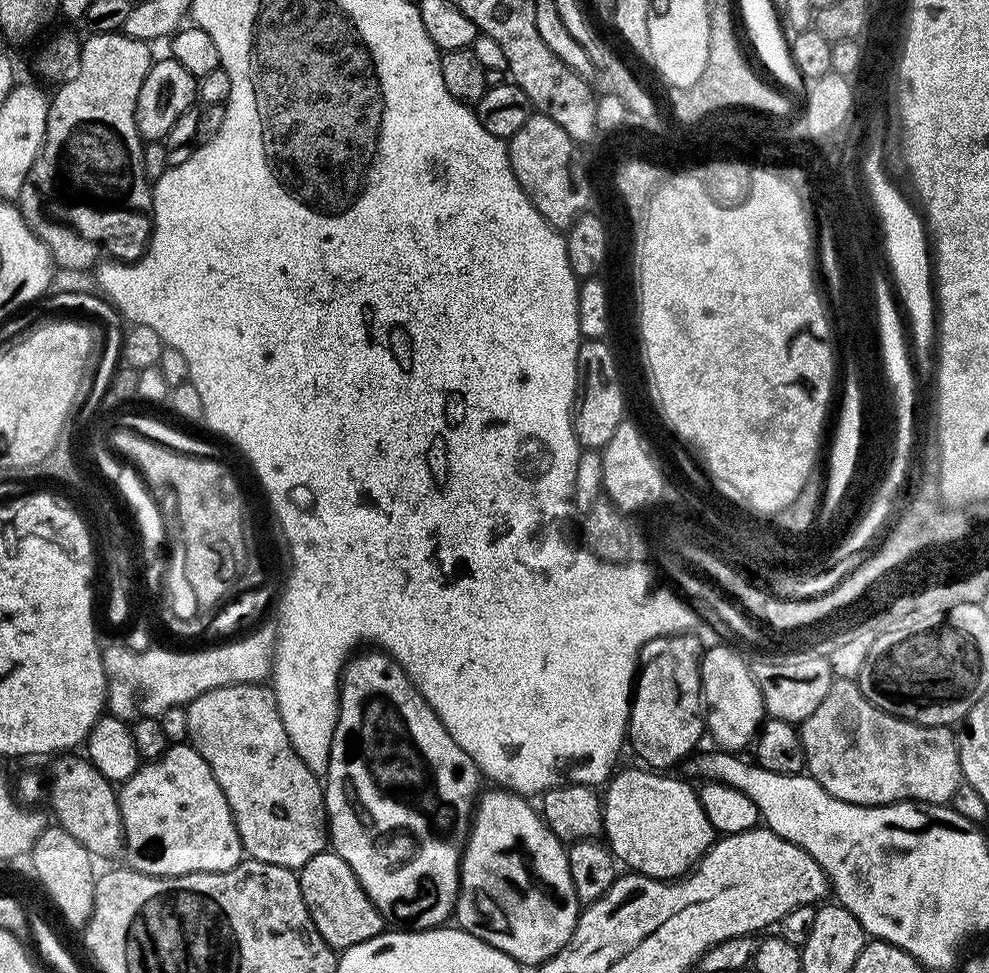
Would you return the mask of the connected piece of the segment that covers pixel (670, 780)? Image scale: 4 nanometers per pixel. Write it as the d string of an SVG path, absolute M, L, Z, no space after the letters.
M622 768L602 792L603 839L607 847L633 873L655 880L681 879L718 836L710 826L710 818L706 818L706 810L702 810L699 791L660 770Z

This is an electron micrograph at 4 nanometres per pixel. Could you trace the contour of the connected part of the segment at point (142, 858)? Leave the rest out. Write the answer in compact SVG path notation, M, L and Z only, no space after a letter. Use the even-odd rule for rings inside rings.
M173 743L164 751L162 758L141 763L135 774L119 785L118 799L120 801L120 818L124 827L124 851L122 856L123 859L128 859L125 860L127 867L131 868L133 872L141 872L143 876L185 876L195 872L225 872L233 868L235 864L239 864L245 855L236 823L232 817L232 811L226 802L226 794L222 794L222 786L218 786L214 774L210 774L210 766L206 766L206 758L202 758L202 754L198 754L198 750L192 747L191 743Z

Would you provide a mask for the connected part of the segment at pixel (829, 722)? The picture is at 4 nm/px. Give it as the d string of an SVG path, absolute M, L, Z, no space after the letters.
M833 679L830 694L822 698L821 705L810 718L802 721L798 731L807 775L842 802L867 808L901 802L947 805L962 783L960 746L957 737L952 737L951 727L931 728L886 714L886 710L878 710L878 706L864 697L855 679Z

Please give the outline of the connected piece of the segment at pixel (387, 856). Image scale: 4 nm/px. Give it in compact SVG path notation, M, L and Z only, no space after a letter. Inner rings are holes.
M360 650L349 659L344 666L340 682L340 709L336 719L336 729L332 735L330 746L330 758L328 759L328 771L323 777L324 805L328 811L328 831L330 833L331 847L354 870L358 882L362 884L362 890L374 902L374 906L384 915L385 921L412 920L411 927L416 930L425 928L438 928L445 923L444 920L453 915L456 906L456 891L460 889L460 853L462 841L470 827L470 817L474 811L474 805L481 791L482 773L476 767L476 763L446 734L446 726L434 714L434 710L422 698L422 694L412 685L411 678L404 672L404 667L393 660L383 650Z

